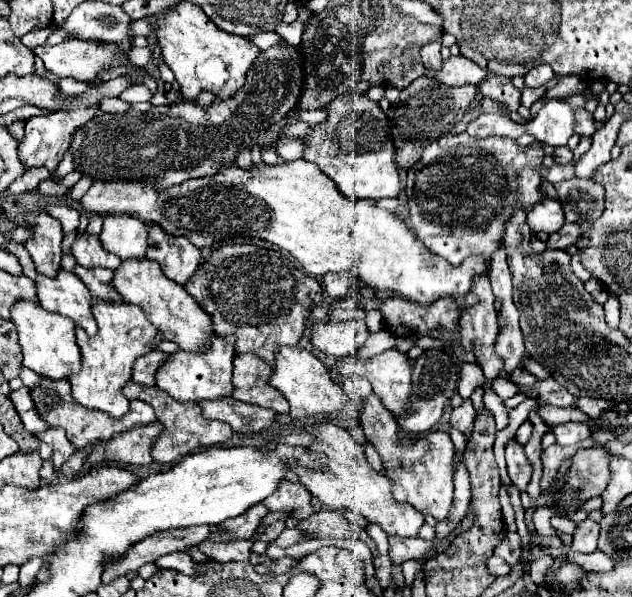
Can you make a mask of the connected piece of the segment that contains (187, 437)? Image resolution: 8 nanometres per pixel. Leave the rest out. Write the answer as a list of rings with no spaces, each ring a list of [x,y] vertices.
[[[128,382],[124,386],[124,396],[130,398],[130,400],[144,400],[146,404],[150,404],[154,408],[156,416],[158,416],[158,422],[162,422],[164,428],[166,428],[160,434],[160,438],[154,442],[154,446],[152,446],[154,462],[168,462],[168,464],[172,464],[172,462],[188,456],[194,450],[210,448],[210,446],[216,446],[216,444],[224,444],[234,434],[232,426],[228,426],[224,422],[204,420],[202,410],[200,410],[198,404],[194,404],[194,402],[176,402],[174,398],[168,398],[168,394],[164,394],[162,390],[156,390],[156,386],[148,388],[148,386],[140,386],[136,382]]]

